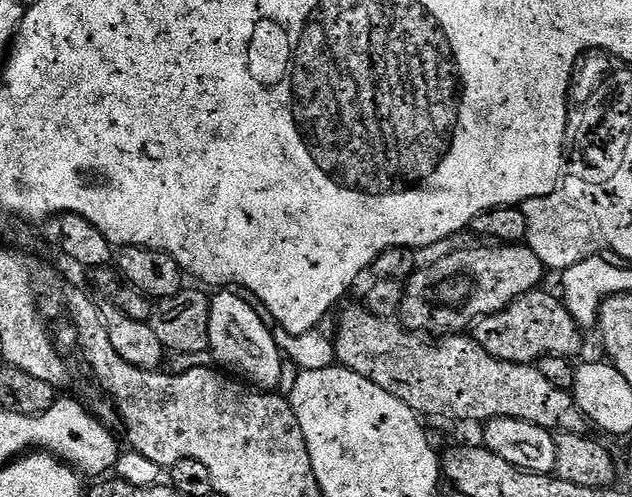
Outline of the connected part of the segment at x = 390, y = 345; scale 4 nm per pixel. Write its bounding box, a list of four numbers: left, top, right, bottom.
[334,306,589,434]

